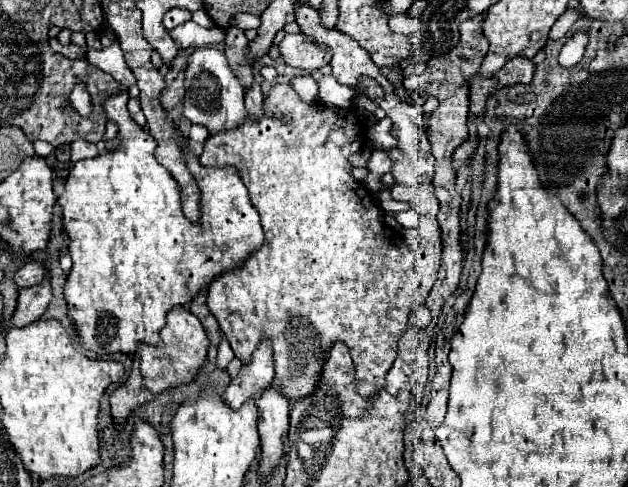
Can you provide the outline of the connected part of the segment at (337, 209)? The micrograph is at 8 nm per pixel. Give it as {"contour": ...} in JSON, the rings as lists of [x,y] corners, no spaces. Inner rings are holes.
{"contour":[[[278,84],[272,86],[270,96],[264,100],[264,120],[254,122],[250,118],[246,118],[246,122],[230,132],[220,132],[216,136],[210,136],[204,144],[204,152],[200,156],[202,166],[212,168],[212,166],[230,166],[236,168],[244,186],[248,188],[250,194],[250,202],[252,206],[258,210],[260,218],[262,218],[262,226],[264,226],[264,246],[248,260],[244,262],[242,268],[234,270],[234,272],[226,272],[222,276],[218,276],[212,286],[208,288],[208,310],[214,314],[214,318],[220,324],[222,334],[226,336],[226,340],[230,342],[236,358],[242,360],[242,364],[250,362],[252,352],[258,348],[258,342],[262,342],[262,338],[270,338],[272,340],[272,350],[274,350],[274,366],[276,366],[276,382],[278,386],[282,386],[282,394],[286,394],[286,398],[290,398],[290,402],[296,402],[300,398],[306,398],[314,392],[316,384],[318,384],[318,374],[322,374],[322,362],[326,362],[326,350],[330,350],[330,346],[334,342],[344,342],[350,348],[350,356],[354,360],[354,368],[356,368],[356,388],[360,390],[362,396],[366,396],[366,400],[372,400],[374,394],[378,390],[382,390],[386,386],[386,374],[394,364],[396,358],[396,348],[398,348],[398,340],[406,330],[408,324],[408,312],[410,312],[410,302],[412,302],[412,294],[418,288],[418,280],[414,274],[414,250],[404,244],[404,240],[396,240],[396,232],[390,228],[384,228],[384,212],[378,210],[376,200],[370,196],[370,192],[366,190],[366,186],[358,180],[352,178],[350,168],[352,164],[348,162],[348,156],[358,152],[364,146],[364,124],[360,124],[358,116],[354,116],[350,110],[342,110],[342,108],[334,108],[334,106],[308,106],[300,100],[300,96],[294,92],[292,86],[288,84]],[[272,114],[284,114],[284,116],[292,116],[290,122],[280,122],[280,120],[272,120]]]}

